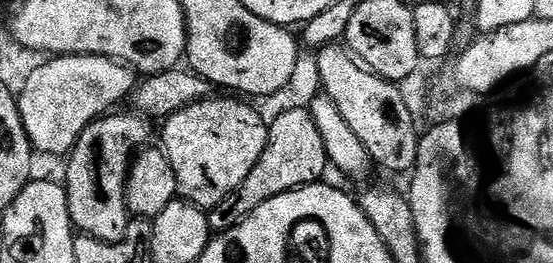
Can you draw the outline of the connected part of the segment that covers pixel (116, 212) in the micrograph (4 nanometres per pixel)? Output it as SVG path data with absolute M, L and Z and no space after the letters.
M140 113L117 114L106 114L83 129L79 141L67 156L69 164L65 167L65 179L63 178L63 186L67 193L67 209L71 213L74 228L80 234L89 235L92 239L98 239L104 243L121 243L129 236L131 216L129 202L125 196L125 187L129 184L129 169L138 152L148 144L145 142L155 135L154 124L146 116Z

